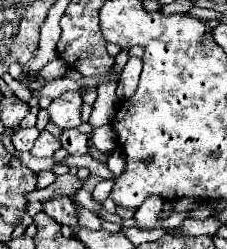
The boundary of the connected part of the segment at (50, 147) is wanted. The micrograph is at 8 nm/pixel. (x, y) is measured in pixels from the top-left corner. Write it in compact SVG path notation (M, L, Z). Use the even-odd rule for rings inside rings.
M42 131L40 137L36 139L36 143L34 143L34 147L32 147L30 153L32 153L34 157L52 157L52 153L54 153L58 147L60 147L60 141L58 141L52 133Z

